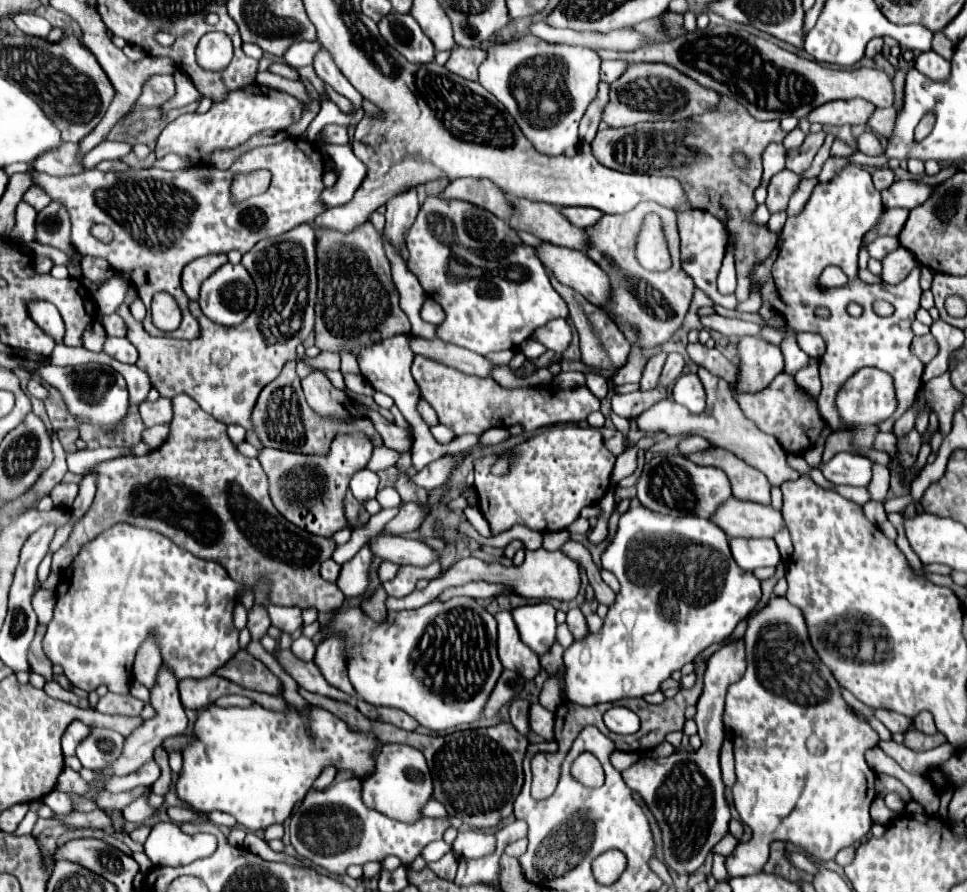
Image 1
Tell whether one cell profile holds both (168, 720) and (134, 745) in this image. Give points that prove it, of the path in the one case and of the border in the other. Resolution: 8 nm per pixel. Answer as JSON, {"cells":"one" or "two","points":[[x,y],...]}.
{"cells":"one","points":[[157,720]]}

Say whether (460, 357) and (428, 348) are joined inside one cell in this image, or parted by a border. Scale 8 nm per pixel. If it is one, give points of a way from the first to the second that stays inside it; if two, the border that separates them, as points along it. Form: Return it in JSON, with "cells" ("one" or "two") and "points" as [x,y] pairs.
{"cells":"one","points":[[444,357]]}

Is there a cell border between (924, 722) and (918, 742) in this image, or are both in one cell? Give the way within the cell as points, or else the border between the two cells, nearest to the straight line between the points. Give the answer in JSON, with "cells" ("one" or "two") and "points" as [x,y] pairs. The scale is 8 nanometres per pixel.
{"cells":"two","points":[[913,725],[915,725],[917,730],[928,735],[933,735],[938,731]]}

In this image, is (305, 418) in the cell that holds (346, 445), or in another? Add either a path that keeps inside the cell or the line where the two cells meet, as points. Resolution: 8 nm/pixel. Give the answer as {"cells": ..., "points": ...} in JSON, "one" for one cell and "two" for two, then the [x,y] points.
{"cells":"two","points":[[263,447],[299,454],[327,455],[333,440],[337,436],[354,433],[361,433],[367,436],[374,447]]}

